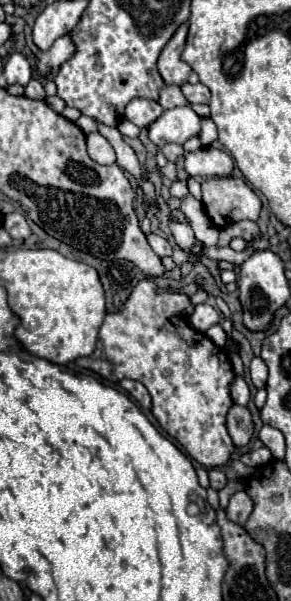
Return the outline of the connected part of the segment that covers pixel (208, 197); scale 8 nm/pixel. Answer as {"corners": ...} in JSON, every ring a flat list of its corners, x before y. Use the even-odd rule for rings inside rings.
{"corners":[[213,177,201,183,203,207,211,217,211,223,219,229,241,221,259,219,261,199,255,191,237,177]]}

